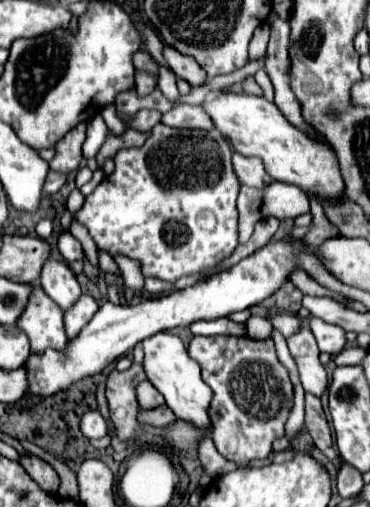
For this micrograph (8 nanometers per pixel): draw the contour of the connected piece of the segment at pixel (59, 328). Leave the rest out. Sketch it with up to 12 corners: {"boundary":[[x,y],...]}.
{"boundary":[[39,285],[17,327],[31,351],[65,349],[61,307]]}

